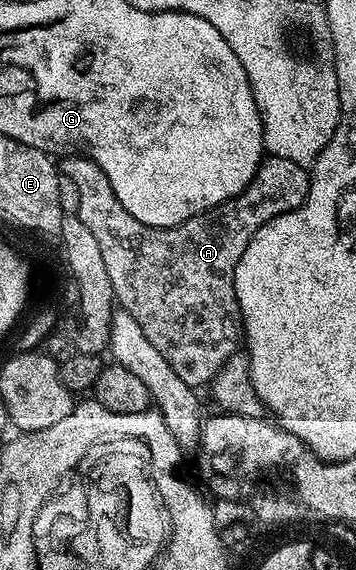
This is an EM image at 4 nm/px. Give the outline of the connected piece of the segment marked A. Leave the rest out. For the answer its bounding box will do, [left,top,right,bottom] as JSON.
[60,153,310,389]

